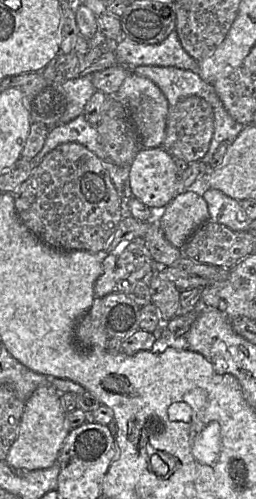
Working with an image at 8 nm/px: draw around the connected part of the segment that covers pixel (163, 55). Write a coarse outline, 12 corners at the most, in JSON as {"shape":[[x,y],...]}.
{"shape":[[176,30],[161,43],[138,44],[123,36],[118,65],[177,67],[199,75],[198,61]]}

